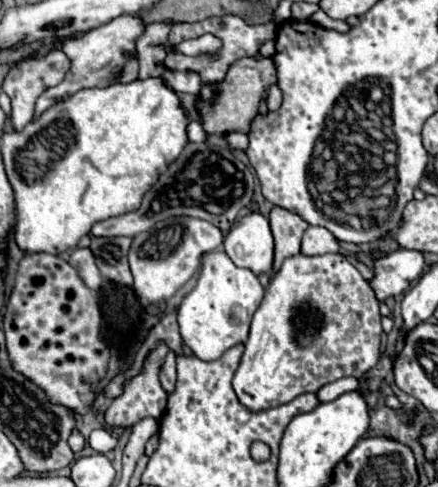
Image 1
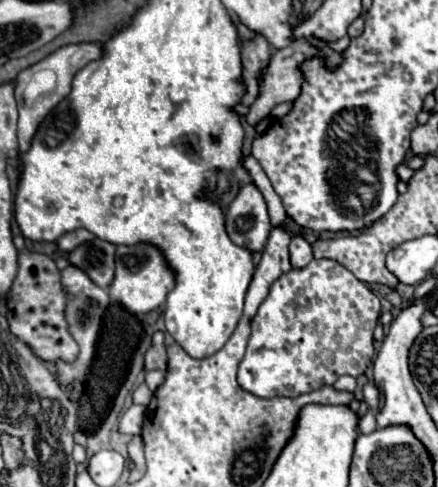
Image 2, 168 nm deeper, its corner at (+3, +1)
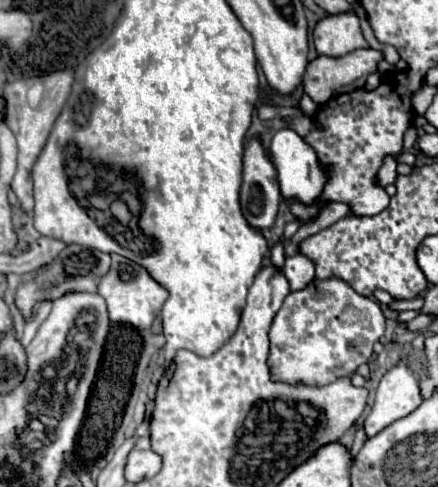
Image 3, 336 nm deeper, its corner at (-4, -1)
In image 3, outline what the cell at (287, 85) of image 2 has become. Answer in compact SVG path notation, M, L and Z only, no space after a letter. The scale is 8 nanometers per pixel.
M373 48L355 50L353 54L349 54L349 60L327 60L323 68L321 60L315 60L307 66L303 88L317 104L325 104L343 92L353 92L355 88L361 88L367 80L365 74L377 72L373 68L381 60L383 52Z

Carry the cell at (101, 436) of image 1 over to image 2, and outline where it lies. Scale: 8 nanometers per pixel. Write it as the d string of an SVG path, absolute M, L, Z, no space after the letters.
M134 406L134 410L128 410L124 414L124 424L120 422L120 432L122 434L142 434L144 414L146 414L146 406Z

